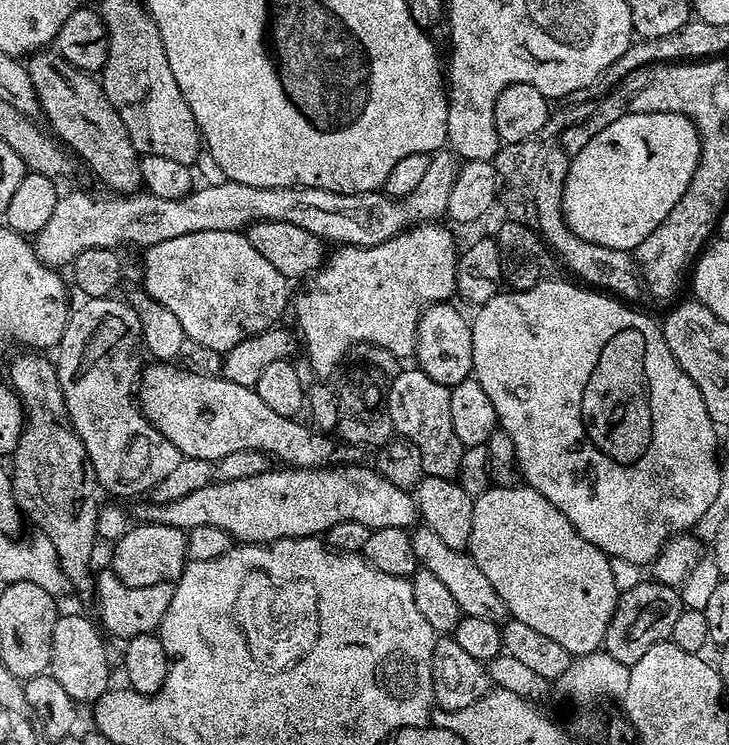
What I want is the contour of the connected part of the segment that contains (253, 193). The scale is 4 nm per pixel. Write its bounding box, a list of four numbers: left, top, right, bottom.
[34,150,458,270]

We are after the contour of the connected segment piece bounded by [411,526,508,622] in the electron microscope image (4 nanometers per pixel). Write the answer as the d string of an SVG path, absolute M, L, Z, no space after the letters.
M420 526L411 533L412 545L417 561L430 574L435 574L450 590L450 594L458 601L461 613L470 618L486 618L487 620L503 621L508 616L502 598L498 598L498 590L490 586L486 574L478 570L478 562L467 551L450 550L446 542L441 542L434 530Z

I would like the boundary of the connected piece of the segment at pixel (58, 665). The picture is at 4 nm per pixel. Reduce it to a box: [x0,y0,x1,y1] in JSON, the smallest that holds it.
[50,612,109,705]

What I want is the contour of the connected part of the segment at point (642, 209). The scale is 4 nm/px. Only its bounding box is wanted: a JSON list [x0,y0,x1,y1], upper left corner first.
[560,112,700,250]

